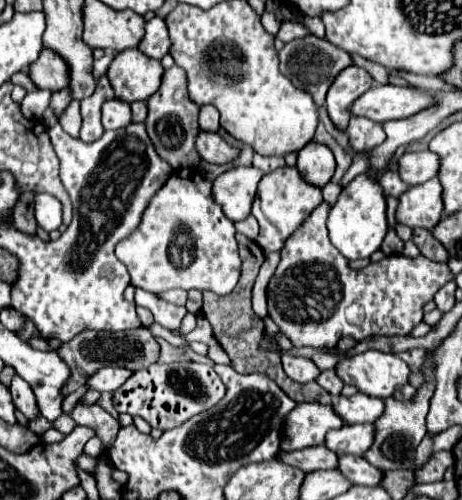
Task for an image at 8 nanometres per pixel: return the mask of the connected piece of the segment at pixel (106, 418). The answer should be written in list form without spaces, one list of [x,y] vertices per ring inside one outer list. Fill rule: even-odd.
[[[77,402],[69,416],[81,426],[91,426],[97,432],[97,436],[103,440],[105,450],[107,450],[107,446],[111,446],[111,442],[115,440],[115,434],[121,428],[121,426],[117,426],[117,420],[99,404]]]

